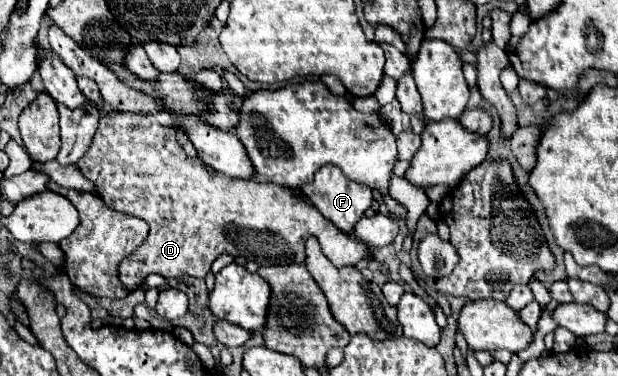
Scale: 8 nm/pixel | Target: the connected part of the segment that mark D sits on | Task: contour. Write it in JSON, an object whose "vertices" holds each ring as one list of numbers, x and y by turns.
{"vertices":[[104,112,92,146,78,162,78,170,96,186,98,196,100,192,106,196,100,196,104,204,108,204,116,212,138,216,150,226,144,244,140,244,134,254,126,256,118,264,118,278,128,290,136,290,148,274,160,274,164,278,204,278,210,272,212,262,222,254,252,260,258,266,304,264,304,242,308,236,318,238,322,252,338,268,346,264,358,264,368,254,368,246,364,242,340,232,310,202,298,198,286,186,262,184,254,178,230,178,206,166,198,156,186,156,176,142,176,130,172,126,162,126,154,114]]}

